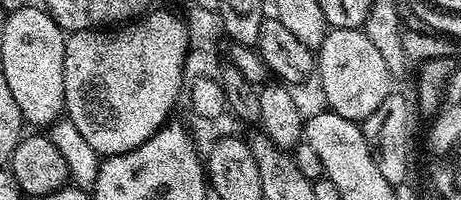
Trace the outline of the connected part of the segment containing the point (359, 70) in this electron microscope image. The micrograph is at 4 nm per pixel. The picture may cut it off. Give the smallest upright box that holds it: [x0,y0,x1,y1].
[316,29,392,123]

